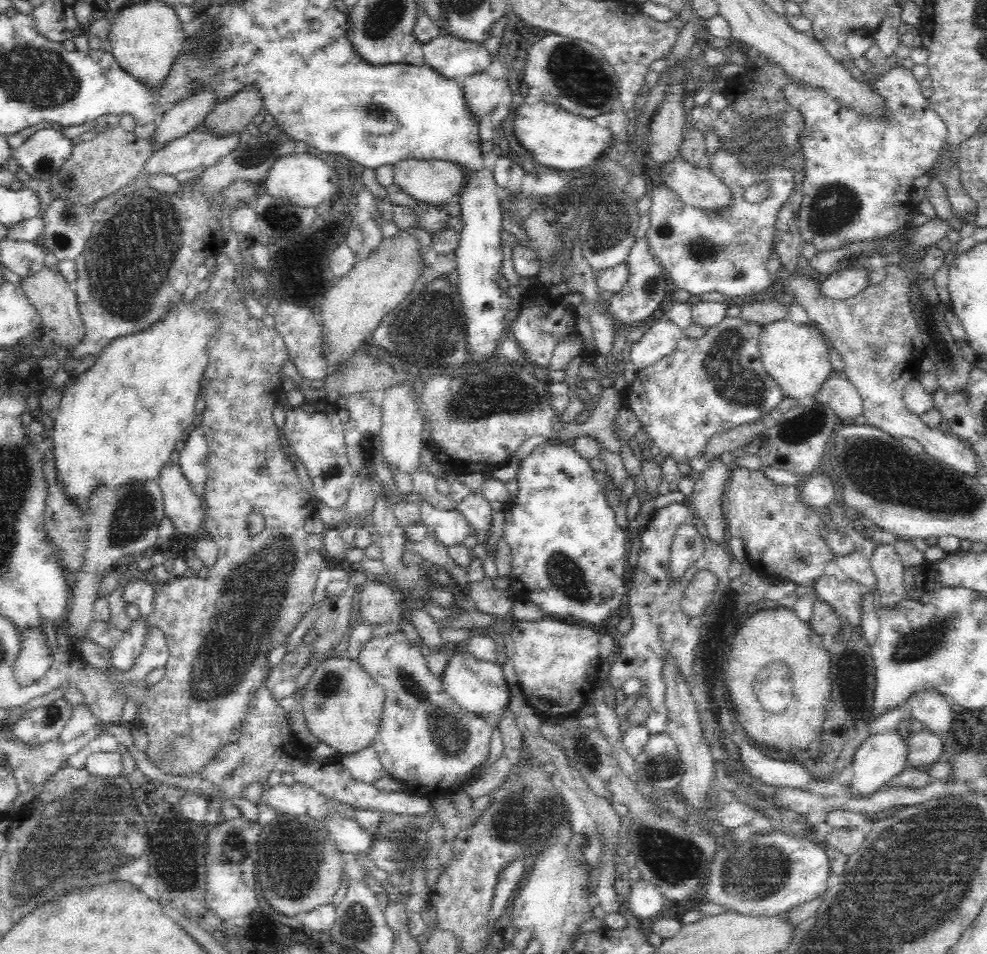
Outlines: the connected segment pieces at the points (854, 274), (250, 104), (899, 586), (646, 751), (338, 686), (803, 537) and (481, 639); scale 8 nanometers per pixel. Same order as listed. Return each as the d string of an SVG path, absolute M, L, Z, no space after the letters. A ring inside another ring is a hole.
M846 270L818 279L818 295L828 300L842 300L858 294L868 286L865 270Z
M244 84L236 94L226 96L207 115L205 124L213 132L243 130L258 113L264 112L263 94L257 84Z
M895 544L875 545L870 566L877 578L877 591L881 596L881 604L894 606L906 598L907 591L902 580L905 564L896 552Z
M669 734L652 735L640 755L634 759L637 780L658 782L680 771L677 747Z
M347 655L328 658L317 666L314 675L303 689L299 709L303 713L308 731L320 743L327 744L341 756L350 756L362 750L373 748L384 712L384 690L364 670L358 660L347 658Z
M735 463L726 498L725 532L742 539L748 565L756 574L794 583L801 590L801 584L814 586L821 576L830 573L837 555L828 540L828 533L832 532L828 514L803 501L800 484L777 484L764 471Z
M474 635L466 639L464 645L460 647L448 660L444 673L441 677L441 684L445 694L460 708L467 712L472 712L484 721L487 721L493 728L499 725L500 718L507 708L509 700L509 689L503 675L502 666L495 663L498 644L495 639L488 635Z

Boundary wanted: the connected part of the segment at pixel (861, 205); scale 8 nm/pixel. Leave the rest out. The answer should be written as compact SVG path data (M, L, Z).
M898 64L897 66L882 67L882 72L875 79L868 82L870 93L880 97L878 104L874 110L859 110L855 106L847 106L836 98L831 92L828 92L819 84L808 84L799 86L795 82L788 81L785 88L785 100L792 109L798 111L800 119L802 119L802 129L798 134L798 143L800 144L801 152L805 158L805 179L803 180L803 200L799 211L799 225L802 230L804 242L812 243L818 251L837 250L844 244L852 242L868 241L877 237L886 237L890 235L897 227L902 227L906 216L915 210L915 205L911 202L910 194L914 188L914 180L929 175L932 170L935 160L942 150L944 143L947 141L947 126L940 118L937 110L930 104L929 98L922 95L922 90L927 84L927 81L921 82L916 79L912 68Z

